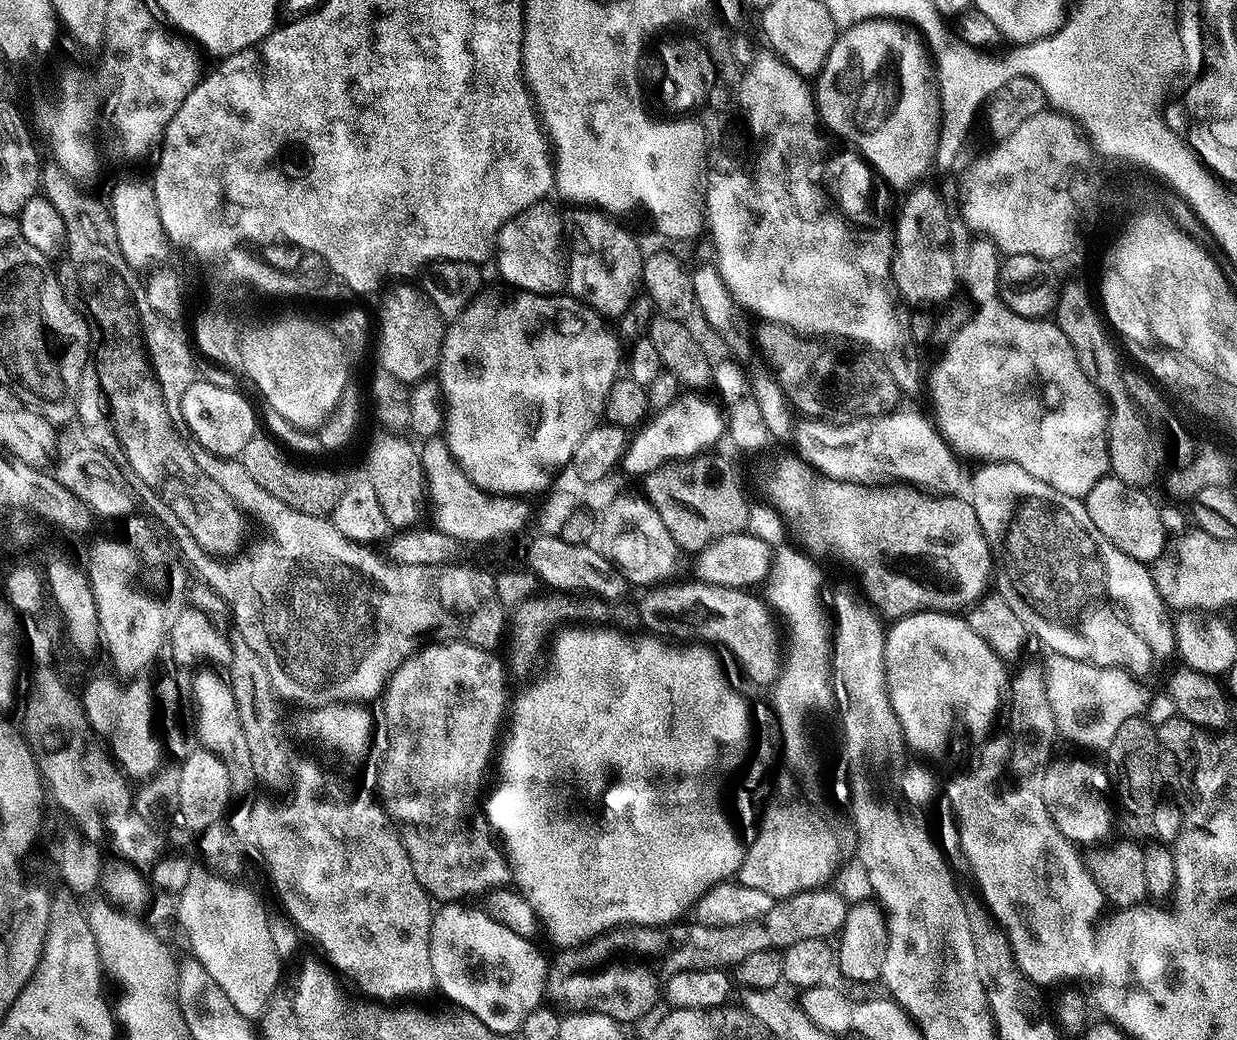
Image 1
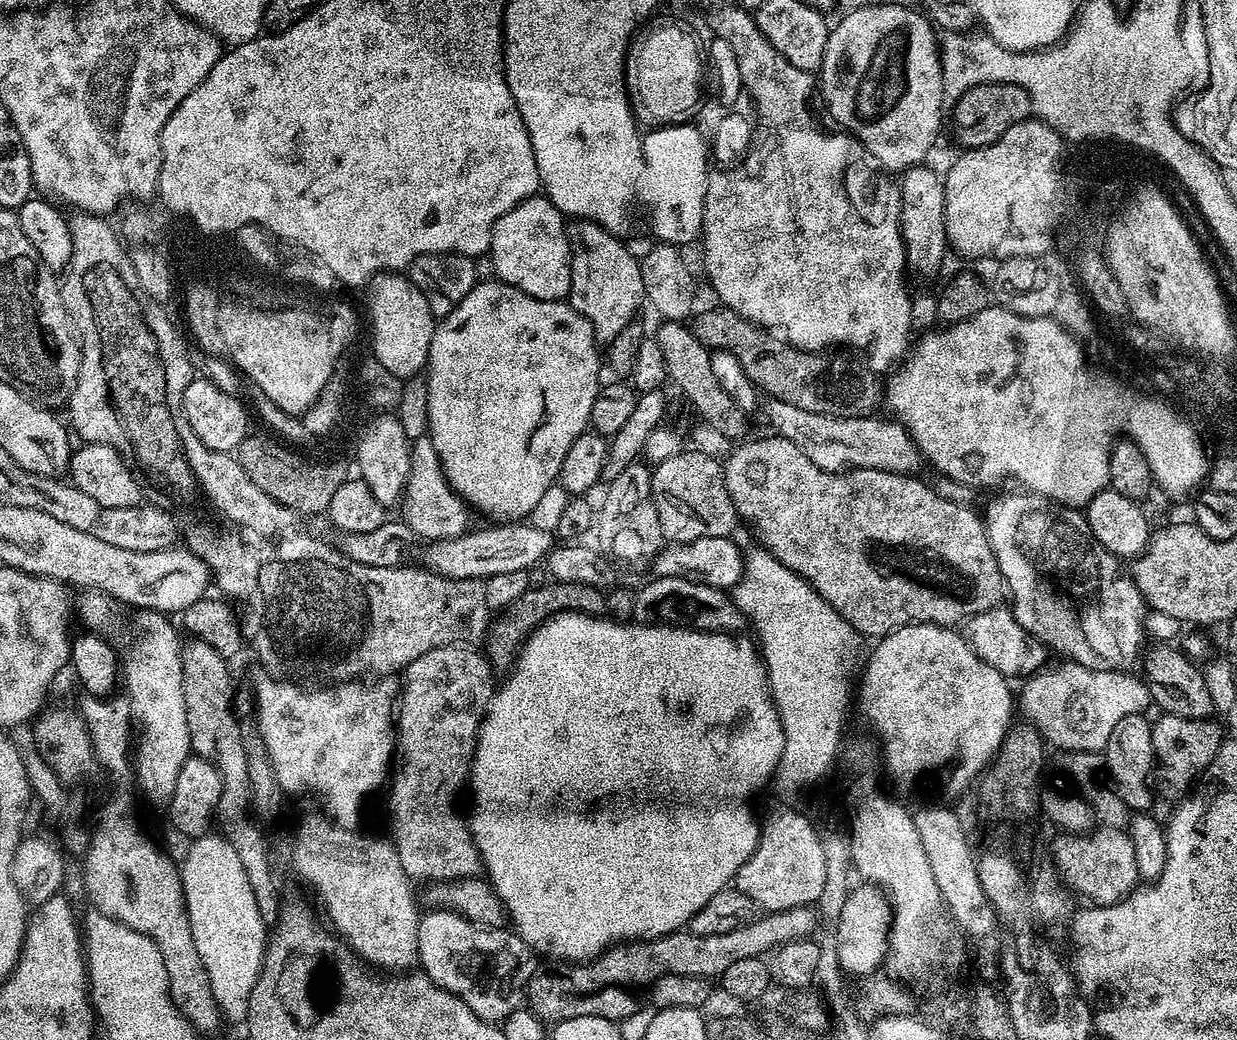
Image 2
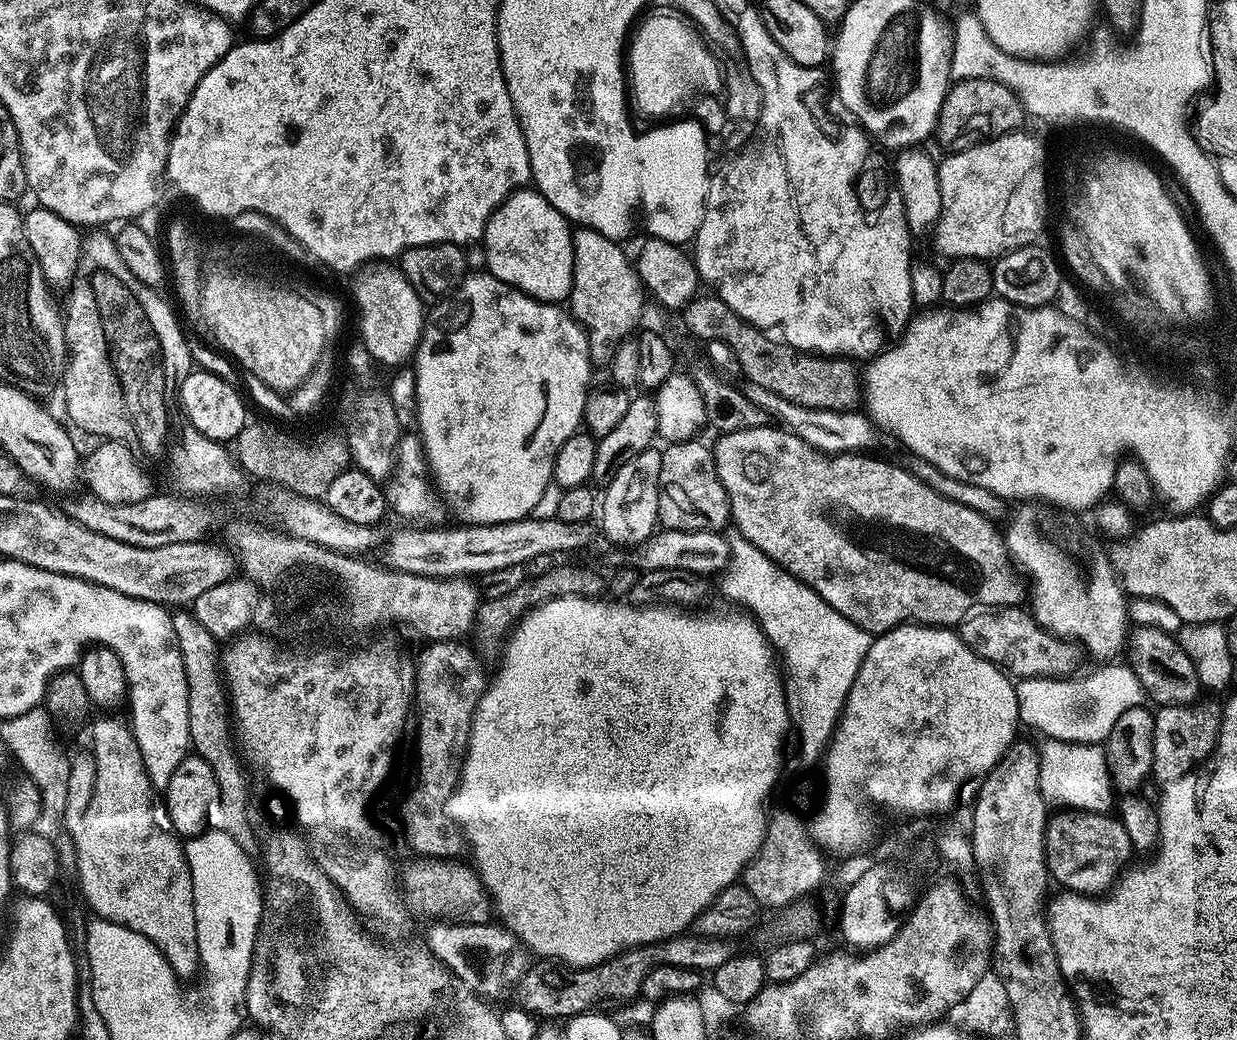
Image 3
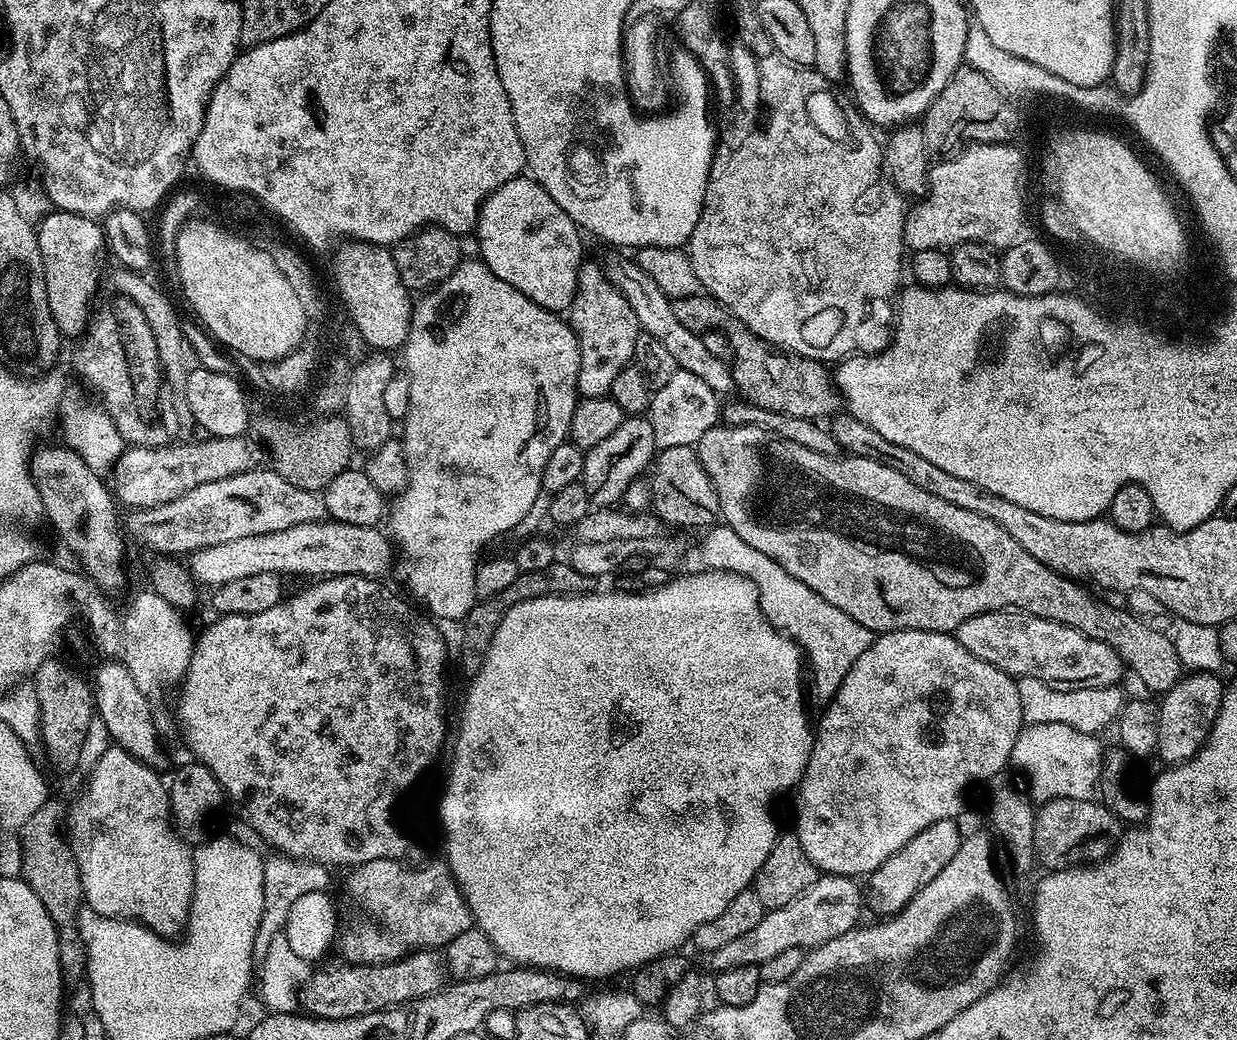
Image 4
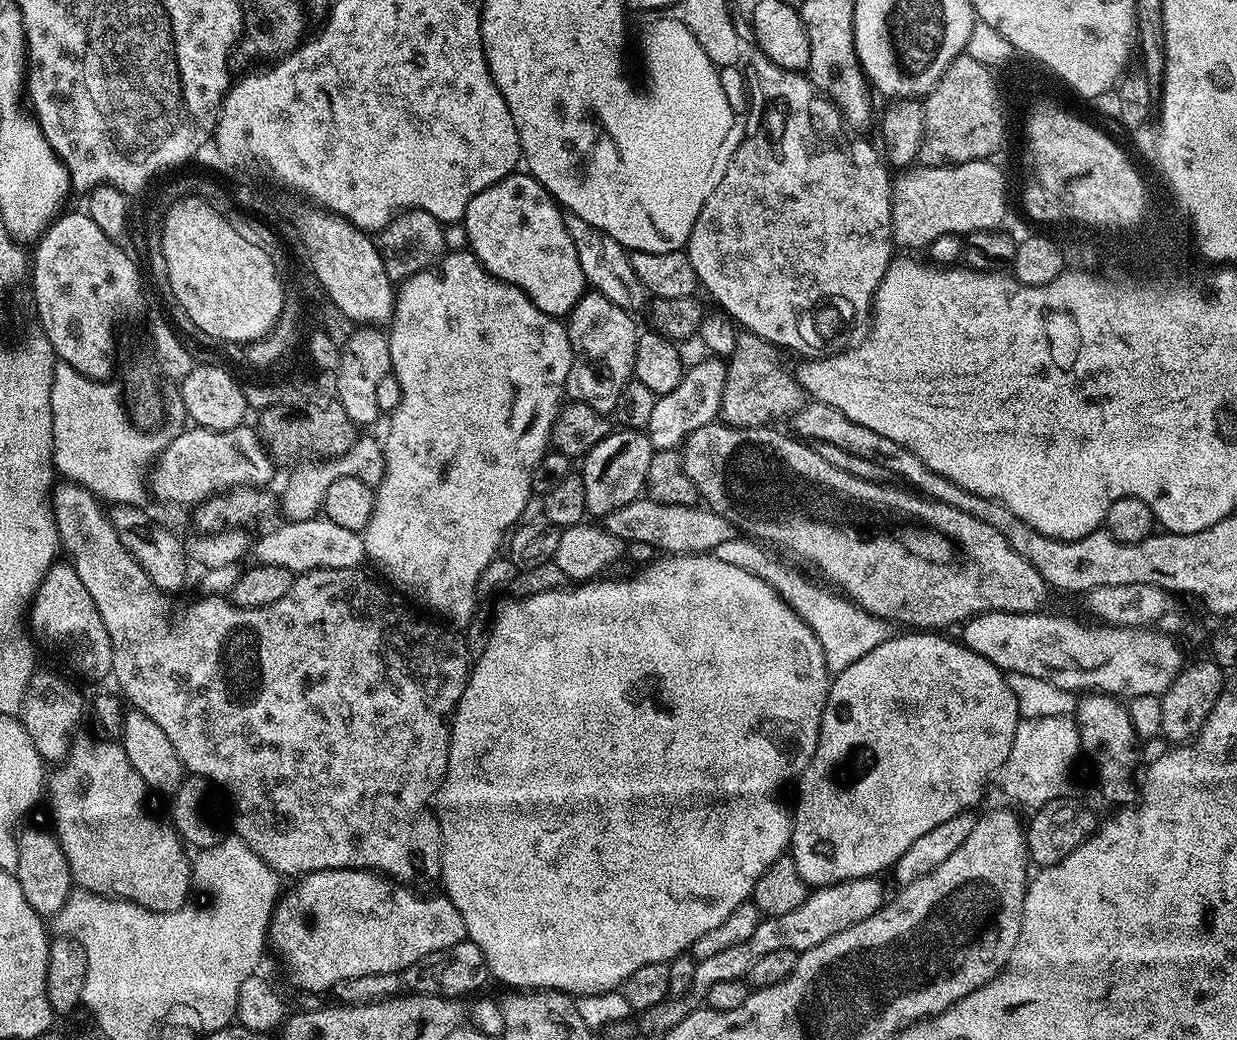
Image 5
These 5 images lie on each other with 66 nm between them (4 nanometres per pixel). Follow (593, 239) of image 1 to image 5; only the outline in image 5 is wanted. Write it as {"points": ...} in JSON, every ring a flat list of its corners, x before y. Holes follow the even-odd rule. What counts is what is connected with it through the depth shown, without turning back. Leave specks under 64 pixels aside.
{"points":[[595,290,585,291,566,317,566,327,572,347,572,365,568,375,566,392,572,400,580,400,594,410,612,414,615,403,626,386,633,379,634,354,638,327,633,313,615,305,609,298]]}

